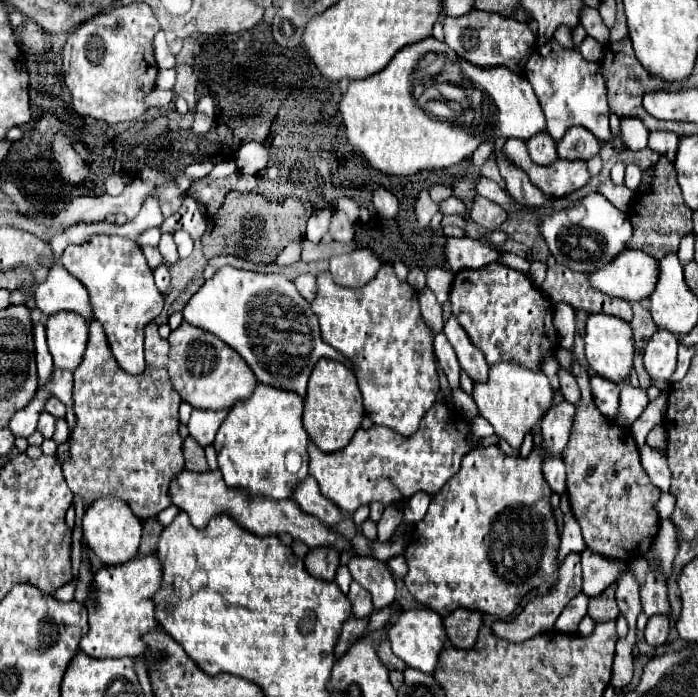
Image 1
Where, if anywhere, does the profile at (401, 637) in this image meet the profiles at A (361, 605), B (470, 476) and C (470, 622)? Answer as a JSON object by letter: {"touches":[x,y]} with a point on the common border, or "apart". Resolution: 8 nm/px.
{"A":"apart","B":{"touches":[435,612]},"C":{"touches":[444,628]}}

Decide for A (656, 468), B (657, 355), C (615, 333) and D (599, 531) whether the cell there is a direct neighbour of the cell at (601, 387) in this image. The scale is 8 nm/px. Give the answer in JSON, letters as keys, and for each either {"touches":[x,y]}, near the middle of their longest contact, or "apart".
{"A":"apart","B":"apart","C":{"touches":[606,379]},"D":{"touches":[595,403]}}

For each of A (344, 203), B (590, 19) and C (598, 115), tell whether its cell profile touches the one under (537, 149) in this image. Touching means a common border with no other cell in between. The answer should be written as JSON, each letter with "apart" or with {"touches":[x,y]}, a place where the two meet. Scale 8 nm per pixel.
{"A":"apart","B":"apart","C":{"touches":[551,135]}}

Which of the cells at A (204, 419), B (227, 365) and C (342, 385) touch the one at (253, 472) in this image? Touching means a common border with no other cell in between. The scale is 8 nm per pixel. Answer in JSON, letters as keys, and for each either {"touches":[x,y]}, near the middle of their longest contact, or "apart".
{"A":{"touches":[219,426]},"B":{"touches":[245,398]},"C":{"touches":[302,422]}}

